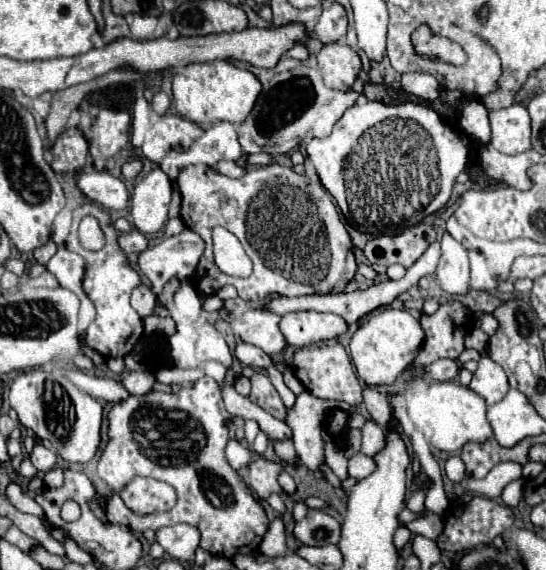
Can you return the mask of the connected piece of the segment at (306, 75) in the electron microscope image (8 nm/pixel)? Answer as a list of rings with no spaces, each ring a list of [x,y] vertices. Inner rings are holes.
[[[300,66],[276,74],[258,96],[250,116],[238,126],[242,150],[246,154],[270,152],[286,154],[308,138],[326,138],[334,122],[356,102],[356,92],[338,92],[324,86],[318,68]]]

